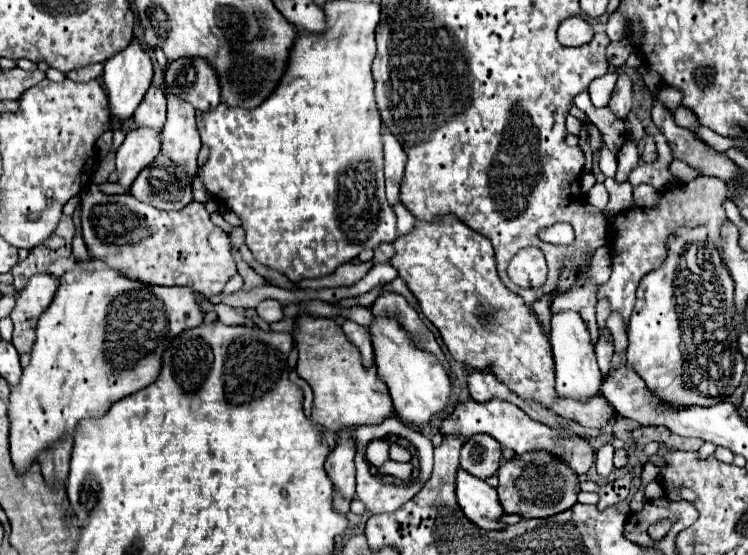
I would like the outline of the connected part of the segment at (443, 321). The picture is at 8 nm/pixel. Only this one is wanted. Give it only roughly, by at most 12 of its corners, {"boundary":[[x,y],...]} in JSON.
{"boundary":[[418,221],[390,263],[456,361],[600,431],[556,393],[550,337],[486,237]]}

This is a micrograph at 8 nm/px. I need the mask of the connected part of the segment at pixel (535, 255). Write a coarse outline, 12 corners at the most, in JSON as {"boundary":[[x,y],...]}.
{"boundary":[[536,247],[512,259],[510,277],[522,288],[541,287],[547,264]]}

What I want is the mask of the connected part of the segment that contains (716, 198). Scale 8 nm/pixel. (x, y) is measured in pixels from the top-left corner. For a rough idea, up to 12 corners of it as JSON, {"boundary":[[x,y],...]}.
{"boundary":[[720,179],[672,185],[658,207],[612,219],[612,275],[598,289],[628,321],[640,279],[678,227],[720,249]]}

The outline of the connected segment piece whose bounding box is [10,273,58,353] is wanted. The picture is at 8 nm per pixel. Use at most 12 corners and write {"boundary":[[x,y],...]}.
{"boundary":[[34,275],[16,295],[12,343],[32,351],[36,321],[50,305],[58,279]]}

